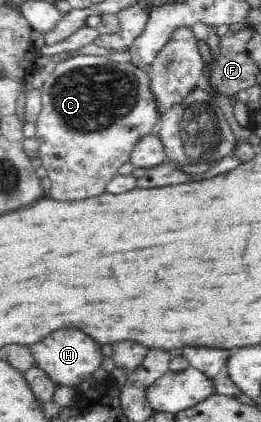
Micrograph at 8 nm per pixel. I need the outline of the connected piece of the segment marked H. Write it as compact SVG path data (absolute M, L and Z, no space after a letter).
M58 329L44 337L44 341L34 343L32 353L35 364L54 382L54 385L77 386L80 382L92 378L93 373L101 367L104 356L100 345L80 329Z

